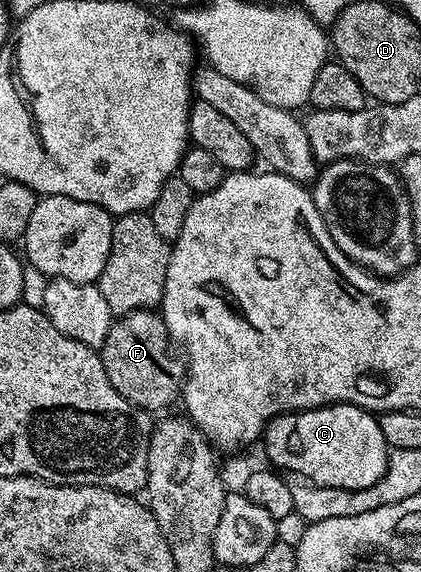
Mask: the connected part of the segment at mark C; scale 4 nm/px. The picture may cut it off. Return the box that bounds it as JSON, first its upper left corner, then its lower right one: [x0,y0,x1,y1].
[261,402,389,490]

